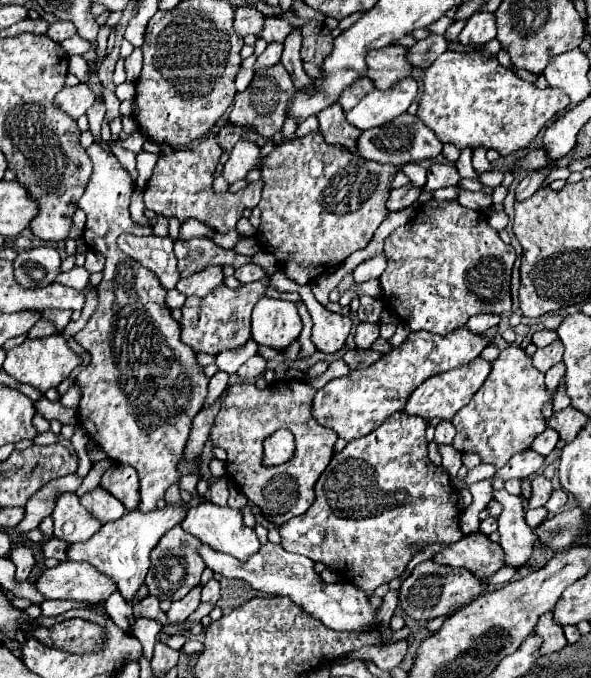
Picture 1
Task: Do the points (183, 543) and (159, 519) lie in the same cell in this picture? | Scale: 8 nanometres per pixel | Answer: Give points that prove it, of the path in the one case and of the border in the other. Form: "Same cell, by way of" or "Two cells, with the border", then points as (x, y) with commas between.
Two cells, with the border (145, 583), (151, 566), (150, 554), (152, 550), (170, 528), (181, 525)

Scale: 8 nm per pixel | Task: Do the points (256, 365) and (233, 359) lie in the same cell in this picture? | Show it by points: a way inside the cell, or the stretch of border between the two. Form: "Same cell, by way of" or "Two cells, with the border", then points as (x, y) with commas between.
Two cells, with the border (237, 373), (238, 368), (241, 368), (242, 364), (245, 364), (252, 356), (255, 356), (258, 353)

